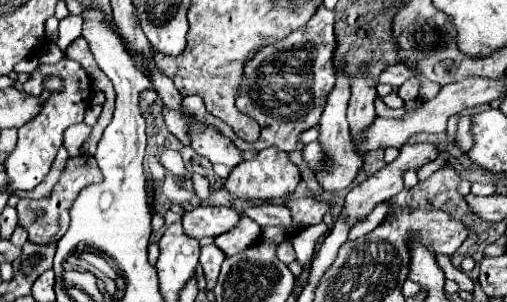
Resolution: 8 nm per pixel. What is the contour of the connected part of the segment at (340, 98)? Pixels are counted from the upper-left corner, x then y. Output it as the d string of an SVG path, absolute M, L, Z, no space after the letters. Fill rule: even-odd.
M340 70L340 76L336 78L336 84L332 88L332 92L326 98L326 108L322 112L322 120L320 120L320 144L324 146L324 150L328 150L328 170L318 174L318 184L328 190L328 192L340 192L344 188L350 188L352 182L356 180L360 168L362 168L362 158L358 158L356 154L352 154L352 146L350 146L350 126L346 120L346 108L348 108L348 100L350 100L350 80L346 80L344 70Z

